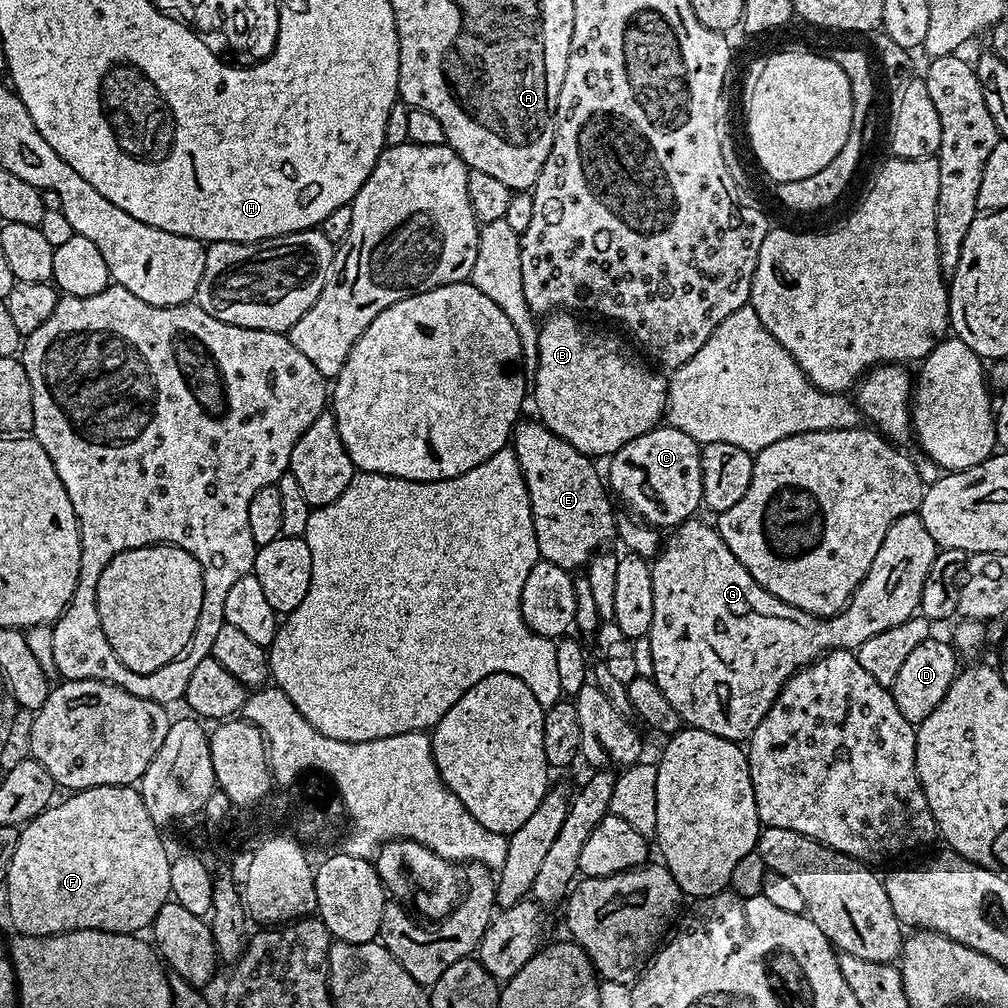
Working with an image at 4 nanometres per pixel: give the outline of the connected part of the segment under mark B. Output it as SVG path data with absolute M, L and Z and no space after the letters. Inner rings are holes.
M556 310L543 317L539 325L538 374L536 408L538 419L558 438L570 442L582 454L593 458L611 457L626 442L646 434L665 419L668 407L668 380L655 372L655 367L647 368L622 341L608 332L599 332L580 320L575 320L568 310Z

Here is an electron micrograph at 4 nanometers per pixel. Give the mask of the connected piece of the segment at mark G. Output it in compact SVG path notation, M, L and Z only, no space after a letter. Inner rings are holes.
M911 512L898 518L890 526L866 578L856 587L846 607L837 616L823 617L798 610L766 591L746 570L746 566L730 554L719 531L713 525L711 528L703 524L700 518L677 524L669 536L672 537L663 541L650 564L654 618L647 638L653 655L652 679L687 727L706 730L737 742L751 737L758 722L762 722L770 706L774 706L787 681L800 669L825 653L858 649L866 638L874 638L884 630L902 626L902 622L917 615L922 586L938 551L920 515Z

